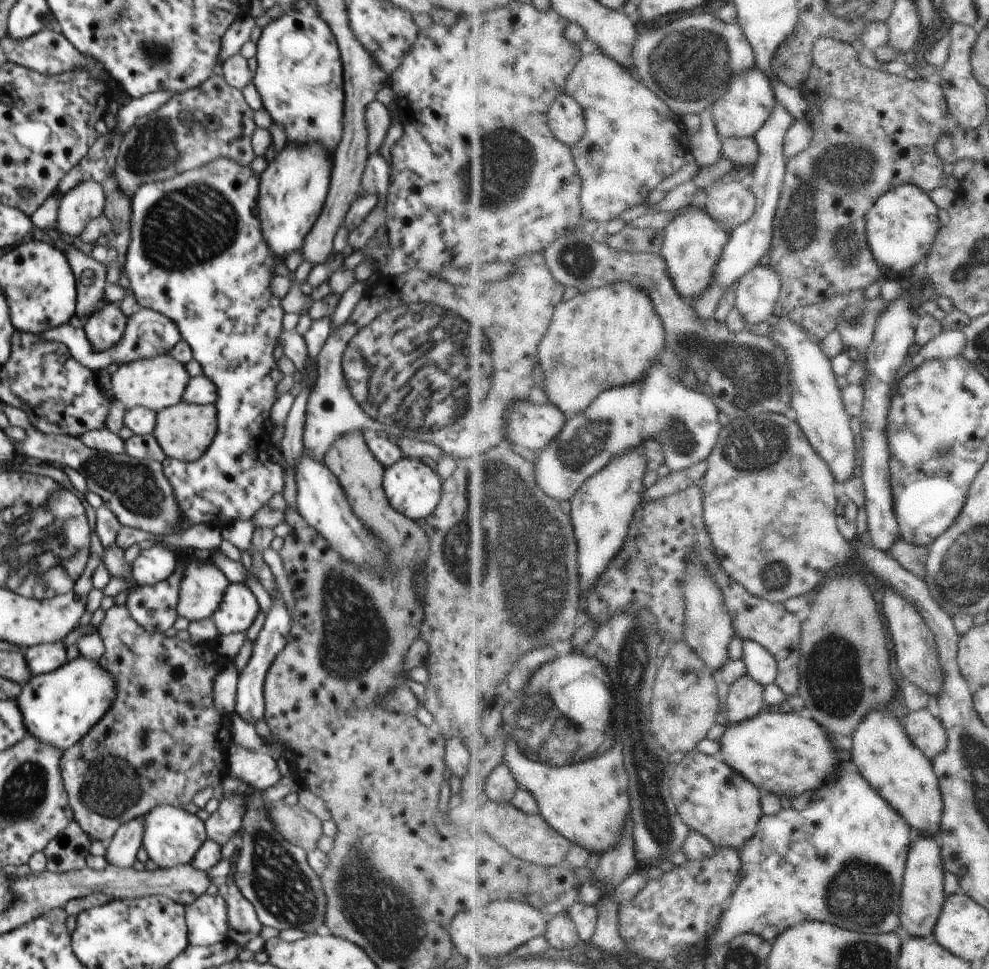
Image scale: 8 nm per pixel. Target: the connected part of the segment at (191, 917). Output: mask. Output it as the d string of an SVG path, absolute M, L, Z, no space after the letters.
M203 894L184 907L190 945L212 946L225 942L228 934L228 909L221 895Z

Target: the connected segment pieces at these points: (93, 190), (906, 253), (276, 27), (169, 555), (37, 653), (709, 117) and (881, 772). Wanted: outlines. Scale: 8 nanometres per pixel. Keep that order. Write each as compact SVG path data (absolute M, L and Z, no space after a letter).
M92 179L84 180L62 195L56 229L66 236L78 238L90 220L104 213L105 206L102 184Z
M915 184L899 186L882 196L870 211L867 220L874 256L882 266L900 274L908 270L912 272L914 266L929 255L933 244L937 242L936 234L940 232L938 206Z
M289 6L282 16L269 22L263 29L256 46L256 72L252 81L262 98L264 110L269 112L273 124L282 126L287 144L306 146L320 142L322 148L333 156L342 138L344 118L343 62L336 38L329 24L310 10L296 11Z
M154 542L152 546L141 550L133 562L133 578L140 586L152 586L170 578L176 570L176 564L176 556L169 545Z
M64 640L55 643L42 643L24 652L30 674L38 675L52 672L68 662Z
M714 107L701 112L704 120L704 128L690 138L691 152L695 155L700 166L714 166L722 158L727 158L724 154L725 138L718 130L716 118L714 118Z
M892 708L887 710L876 710L872 712L858 732L853 736L854 744L852 750L852 759L857 764L862 774L872 782L874 788L902 813L902 816L910 822L915 836L935 837L941 832L941 824L944 816L945 802L941 794L941 782L933 768L933 761L925 756L914 744L906 730L904 721L898 719L896 714L891 713Z

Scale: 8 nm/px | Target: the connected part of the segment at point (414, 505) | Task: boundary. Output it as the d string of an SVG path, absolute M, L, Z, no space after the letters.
M402 457L398 462L385 468L383 489L394 510L407 516L410 520L422 520L434 512L441 499L443 476L444 472L432 470L421 460Z

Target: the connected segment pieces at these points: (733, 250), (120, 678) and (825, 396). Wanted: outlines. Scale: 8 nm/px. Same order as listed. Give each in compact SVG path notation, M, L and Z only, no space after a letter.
M778 102L778 106L774 108L774 114L770 117L769 122L755 136L761 148L762 158L760 158L760 164L756 168L753 179L750 179L749 182L757 192L758 212L756 212L756 216L748 224L742 224L740 228L735 229L726 247L724 258L718 264L718 276L716 276L714 284L700 298L693 300L696 310L698 310L698 314L702 316L702 319L715 319L716 312L721 306L722 300L728 296L728 292L736 284L739 284L751 270L758 267L760 262L764 260L764 256L770 254L773 250L777 212L781 206L781 198L787 175L788 160L785 154L785 142L788 132L794 128L796 122L798 120Z
M113 605L106 611L104 621L97 628L106 650L104 656L98 660L98 664L102 664L102 668L106 668L110 672L110 676L114 676L116 682L116 698L114 704L110 706L110 710L106 712L106 716L102 716L102 720L86 734L82 736L74 746L67 748L62 754L62 780L66 792L68 792L68 800L70 808L74 814L75 821L80 825L80 828L89 836L91 841L98 840L107 843L118 832L126 822L138 819L148 814L152 808L161 804L174 806L174 808L186 806L193 801L194 795L203 788L216 788L220 786L221 781L227 770L225 763L225 751L231 744L231 717L232 715L225 715L214 706L214 676L222 670L227 660L223 657L217 649L216 641L195 643L191 639L182 641L177 637L167 637L160 632L146 632L146 628L142 628L128 612L128 608L122 605Z
M789 318L780 320L772 329L771 337L778 342L778 346L786 350L790 358L794 388L792 407L797 414L797 421L813 441L814 448L832 465L834 476L837 476L838 486L841 488L854 476L860 443L856 440L852 428L852 418L849 412L846 412L845 391L840 390L833 358L822 350L818 342L810 338L810 332L806 332L802 324Z

